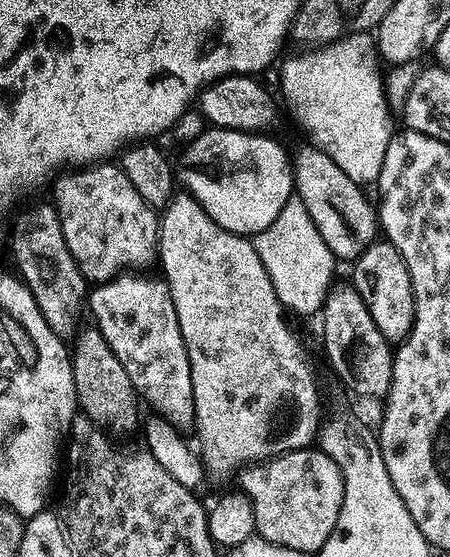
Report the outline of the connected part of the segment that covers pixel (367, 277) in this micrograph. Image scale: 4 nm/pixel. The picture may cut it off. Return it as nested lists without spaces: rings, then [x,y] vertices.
[[[376,241],[353,260],[352,267],[353,290],[358,292],[359,299],[366,300],[368,319],[376,328],[377,334],[388,341],[405,339],[414,326],[414,290],[410,284],[410,274],[404,257],[389,241]]]

